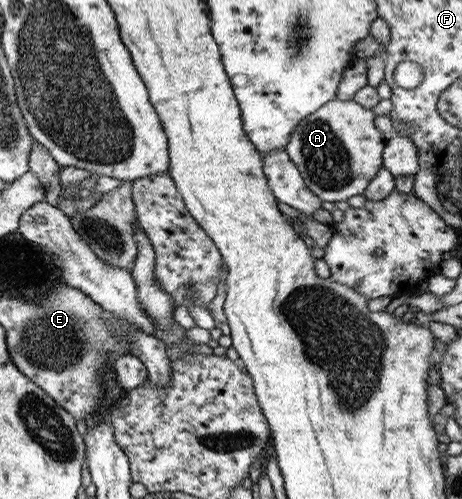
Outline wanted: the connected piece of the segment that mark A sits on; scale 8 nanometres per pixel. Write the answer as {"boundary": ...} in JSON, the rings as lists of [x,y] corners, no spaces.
{"boundary":[[[334,98],[299,120],[290,133],[285,147],[286,155],[298,170],[306,188],[310,189],[321,202],[347,202],[351,196],[361,195],[382,167],[381,157],[386,138],[374,127],[372,123],[374,117],[371,110],[362,108],[353,100],[343,101]]]}

